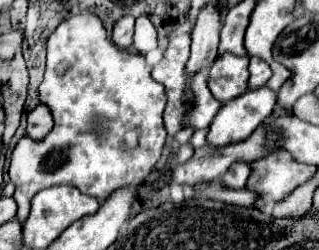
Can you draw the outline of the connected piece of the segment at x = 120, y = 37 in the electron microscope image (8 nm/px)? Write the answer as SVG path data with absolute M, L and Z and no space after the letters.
M132 16L120 18L112 30L112 42L118 48L130 48L132 46L132 34L134 34L134 18Z

